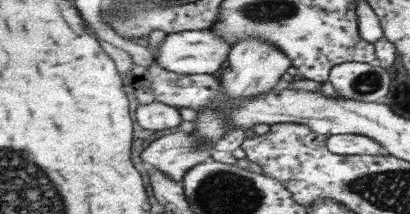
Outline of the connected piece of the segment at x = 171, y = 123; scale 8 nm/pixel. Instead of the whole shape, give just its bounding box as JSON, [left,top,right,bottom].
[135,101,182,131]

